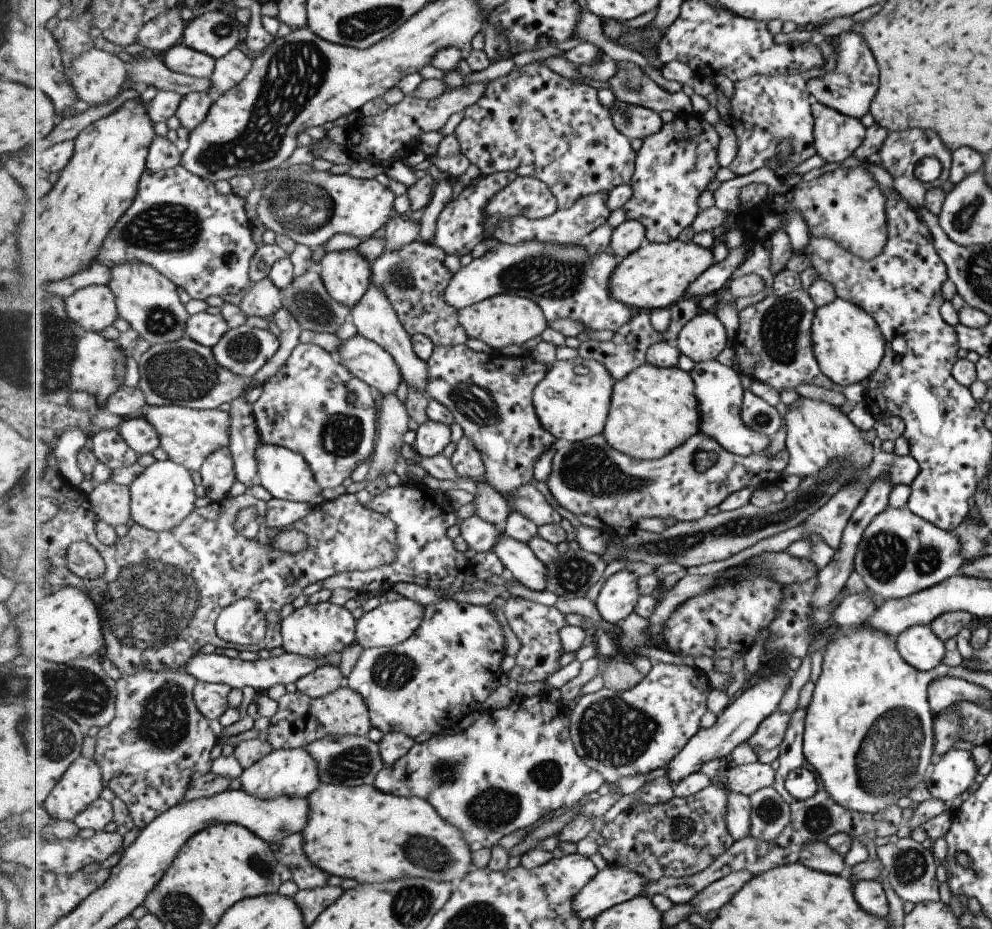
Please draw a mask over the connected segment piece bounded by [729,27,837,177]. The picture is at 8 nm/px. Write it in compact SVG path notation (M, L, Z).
M807 27L803 30L794 30L792 33L777 33L774 39L778 43L787 43L792 40L797 42L812 42L821 52L824 58L823 66L818 69L809 69L792 75L777 76L777 75L755 75L743 80L738 80L734 83L734 93L730 99L730 123L735 129L738 136L738 153L737 158L729 167L736 176L748 175L765 167L773 168L772 163L775 163L780 151L780 144L789 140L792 143L792 155L788 158L790 164L787 168L801 164L803 160L811 158L815 154L813 150L813 117L810 113L811 96L806 90L809 79L821 78L824 74L830 73L835 69L836 65L836 50L834 49L834 38L832 36L824 36L813 28Z

